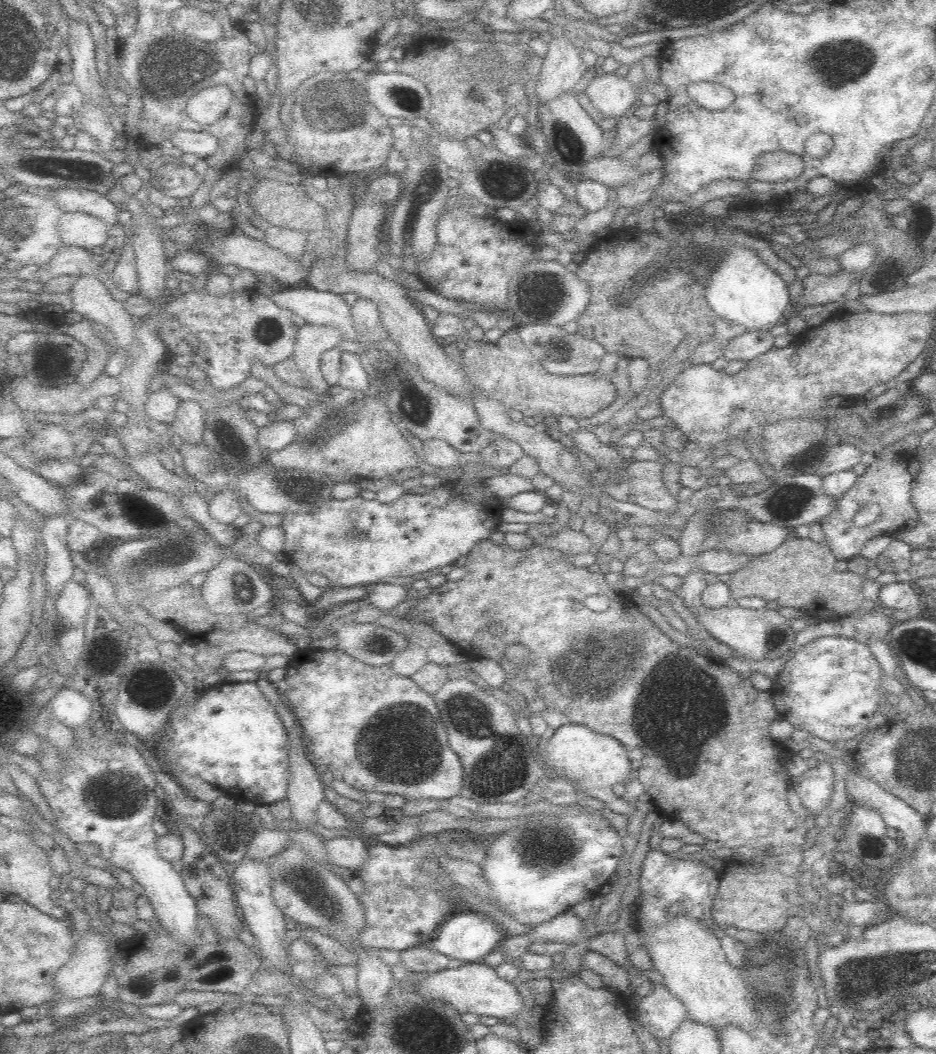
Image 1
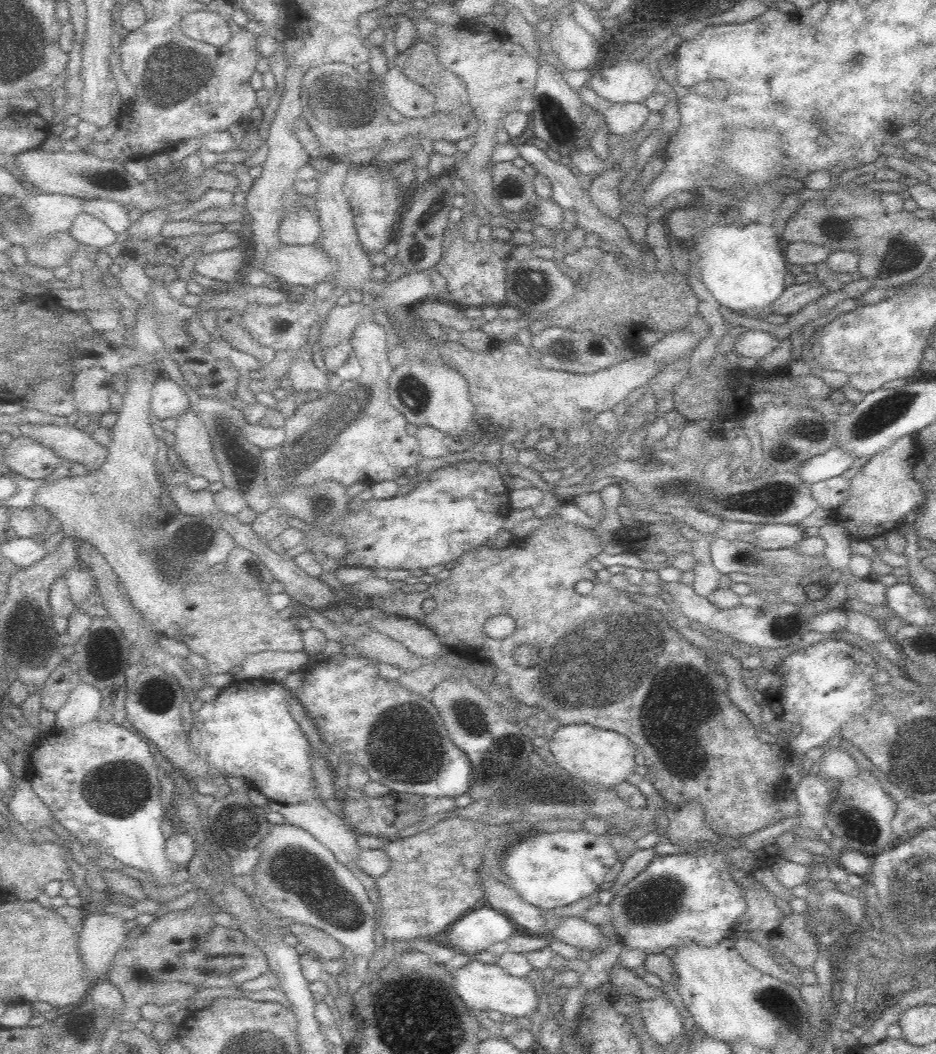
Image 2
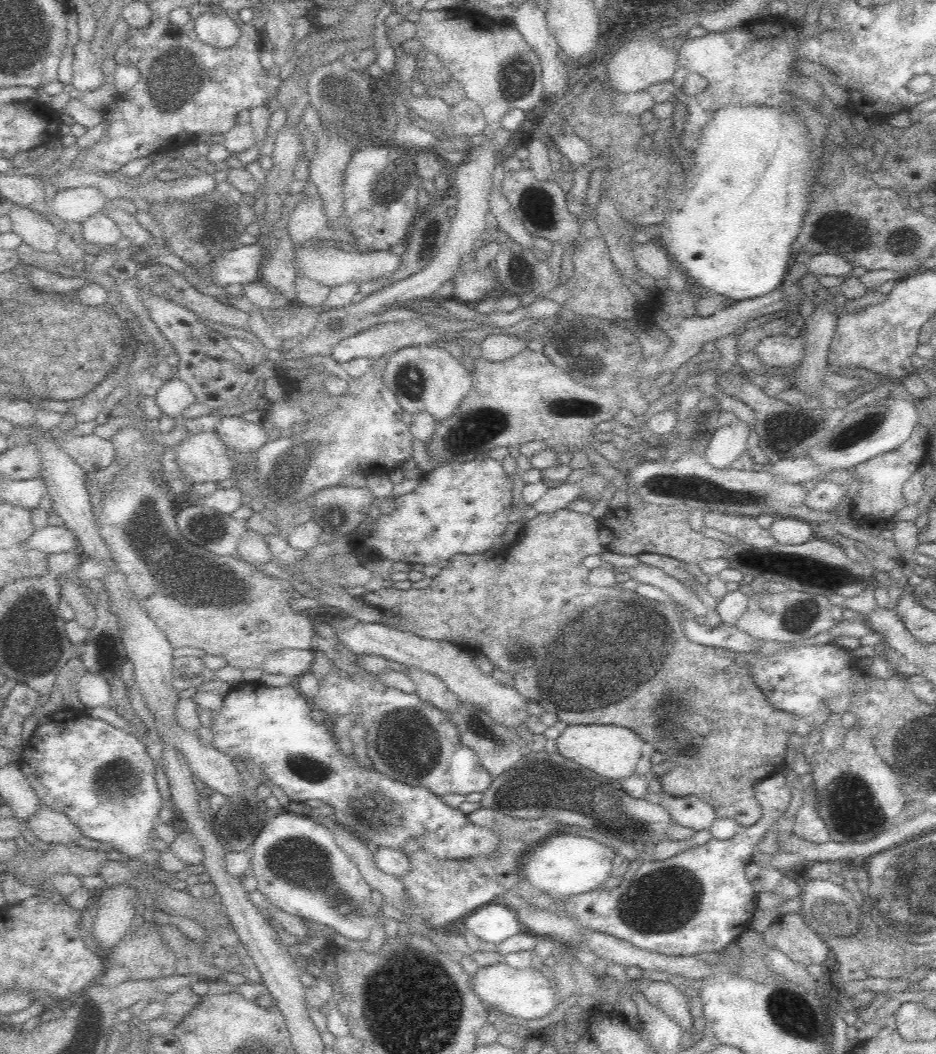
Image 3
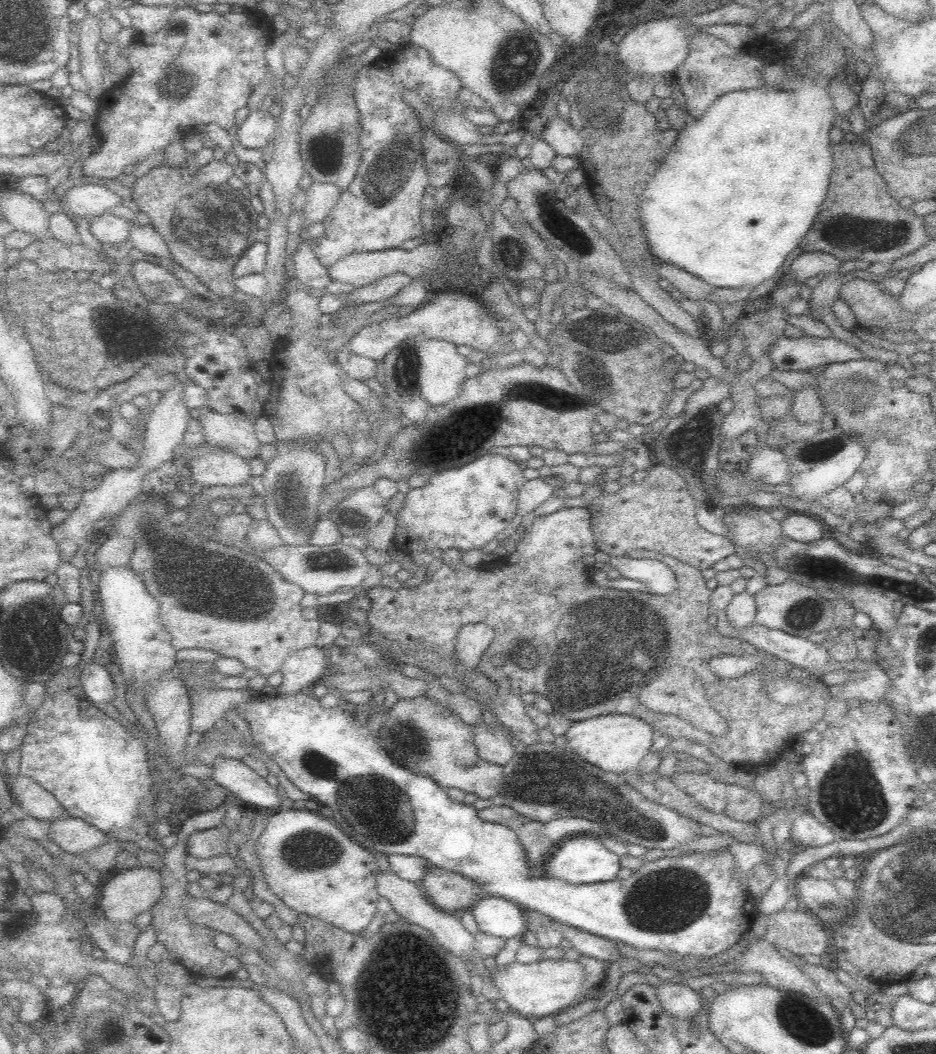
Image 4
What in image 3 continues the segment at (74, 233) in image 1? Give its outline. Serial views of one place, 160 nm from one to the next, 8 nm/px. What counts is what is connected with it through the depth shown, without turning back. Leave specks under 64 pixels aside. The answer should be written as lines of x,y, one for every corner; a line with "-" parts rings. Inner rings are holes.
104,212
92,214
77,229
88,245
96,245
103,249
113,250
113,245
122,237
118,226

